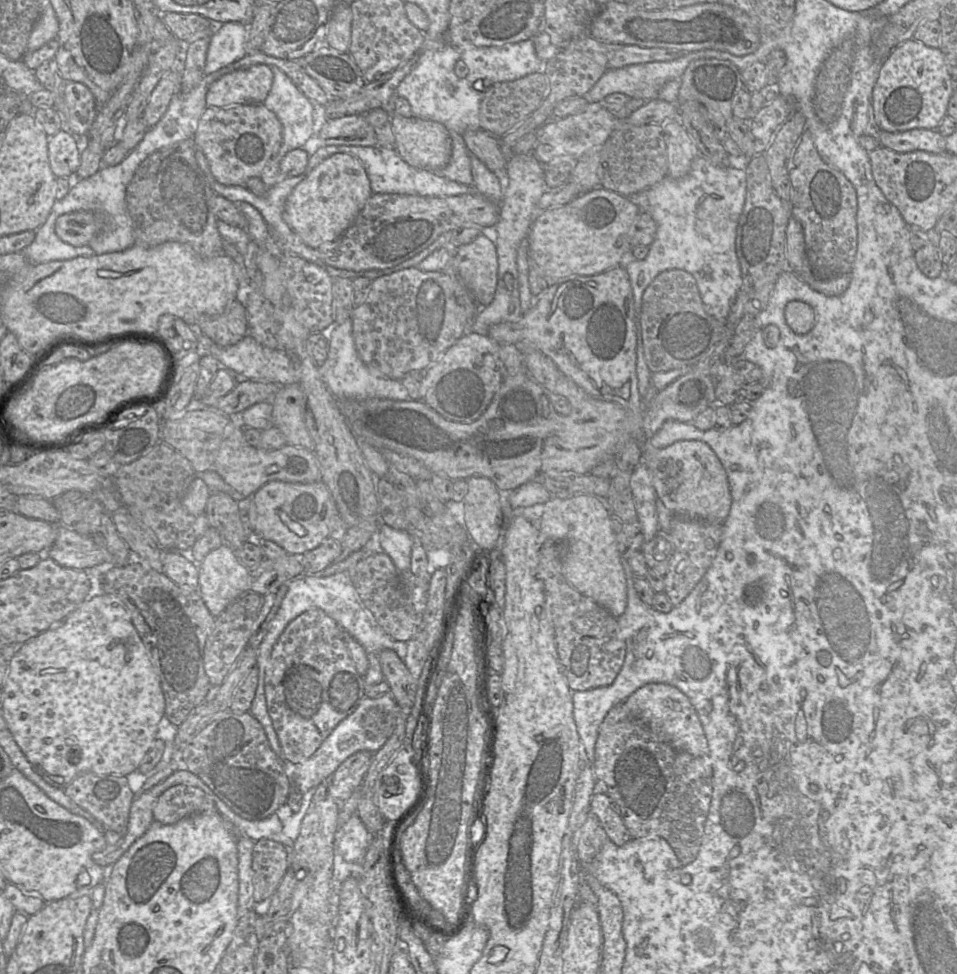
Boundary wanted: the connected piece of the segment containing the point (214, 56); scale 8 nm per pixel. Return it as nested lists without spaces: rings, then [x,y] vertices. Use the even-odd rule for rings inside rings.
[[[226,22],[217,25],[210,37],[204,75],[216,72],[246,56],[248,24]]]

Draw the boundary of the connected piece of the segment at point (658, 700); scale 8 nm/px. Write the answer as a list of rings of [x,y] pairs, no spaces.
[[[649,683],[630,695],[624,704],[630,717],[645,724],[661,741],[693,756],[708,756],[708,743],[698,712],[677,687],[667,683]]]

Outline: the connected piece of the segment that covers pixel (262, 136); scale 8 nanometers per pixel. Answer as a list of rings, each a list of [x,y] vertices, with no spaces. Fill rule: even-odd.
[[[263,103],[206,107],[192,137],[200,149],[214,179],[226,186],[247,187],[249,179],[261,177],[269,161],[278,153],[283,128],[272,111]]]

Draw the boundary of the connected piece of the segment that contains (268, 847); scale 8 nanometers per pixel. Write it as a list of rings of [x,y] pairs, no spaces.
[[[271,839],[255,841],[252,858],[254,902],[272,897],[289,868],[290,850]]]

